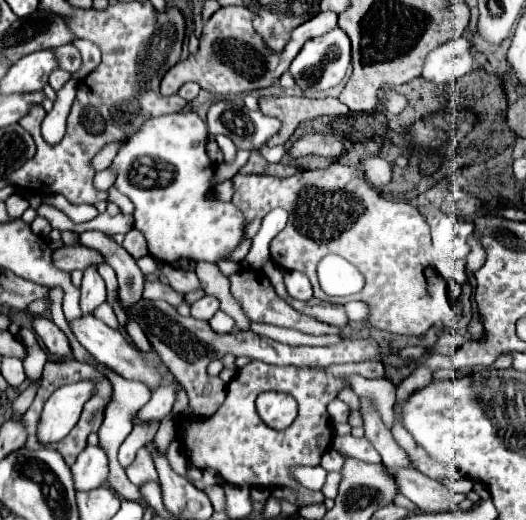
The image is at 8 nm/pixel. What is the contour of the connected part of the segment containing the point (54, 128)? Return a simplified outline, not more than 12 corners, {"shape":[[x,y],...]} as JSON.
{"shape":[[76,81],[58,91],[52,111],[42,121],[42,137],[56,145],[66,131]]}

